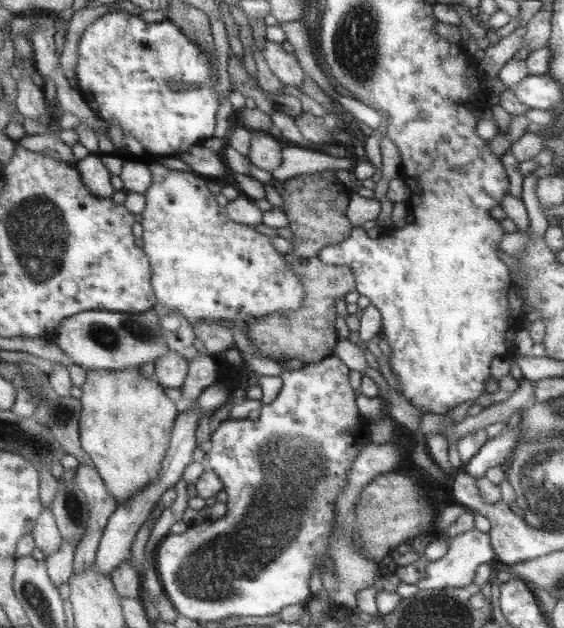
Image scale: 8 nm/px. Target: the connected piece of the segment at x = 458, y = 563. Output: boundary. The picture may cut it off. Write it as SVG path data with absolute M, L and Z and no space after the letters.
M473 528L453 537L449 542L448 552L439 560L429 561L425 565L421 578L415 585L420 592L420 596L435 589L461 588L472 583L477 566L483 563L490 564L493 559L495 560L496 557L491 545L489 545L488 533Z

